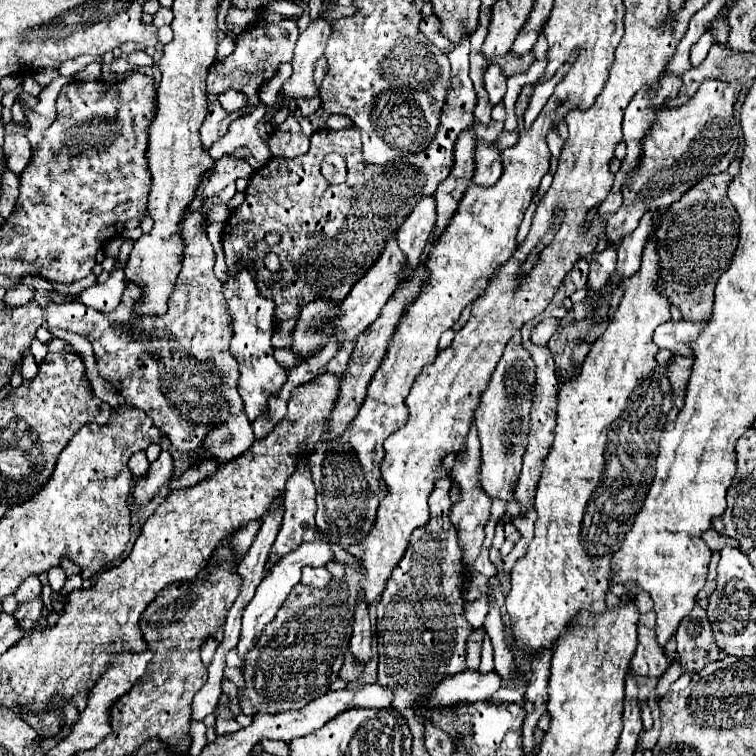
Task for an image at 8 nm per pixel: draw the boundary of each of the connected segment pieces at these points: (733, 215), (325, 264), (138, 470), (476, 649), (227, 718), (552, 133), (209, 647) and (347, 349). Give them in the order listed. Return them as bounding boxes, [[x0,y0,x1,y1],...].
[[655,172,739,322],[223,38,477,348],[127,450,149,478],[467,630,483,668],[217,694,241,734],[547,128,563,158],[201,636,217,666],[319,344,353,376]]

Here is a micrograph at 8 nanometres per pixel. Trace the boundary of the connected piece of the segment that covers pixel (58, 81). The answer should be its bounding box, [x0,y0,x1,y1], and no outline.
[27,76,73,146]

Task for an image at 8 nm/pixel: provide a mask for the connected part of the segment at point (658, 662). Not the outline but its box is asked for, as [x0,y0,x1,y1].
[631,612,667,678]

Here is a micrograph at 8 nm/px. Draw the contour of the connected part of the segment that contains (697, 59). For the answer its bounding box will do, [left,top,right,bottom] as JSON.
[689,34,713,66]

